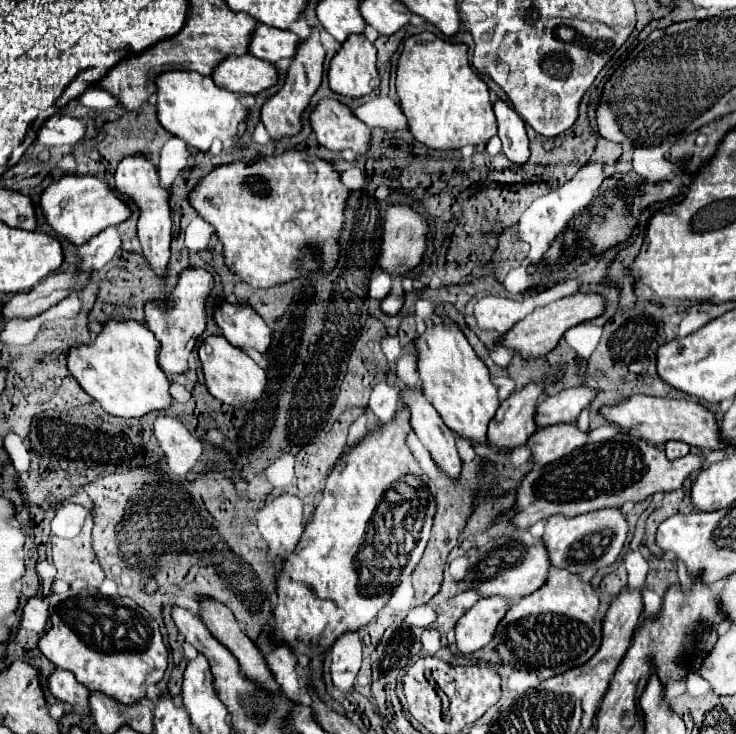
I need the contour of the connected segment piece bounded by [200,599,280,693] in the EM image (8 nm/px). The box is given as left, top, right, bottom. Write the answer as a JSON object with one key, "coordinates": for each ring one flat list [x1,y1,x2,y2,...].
{"coordinates":[[202,599,200,607,202,607,202,617,206,621,206,627,220,643,226,645,228,651,232,651,232,655,240,663,242,673,248,679,256,681,258,685,264,685,264,689,270,689,272,693,278,691,280,687,272,679,272,673,264,657,260,655,258,647,240,631,232,611,214,599]]}

